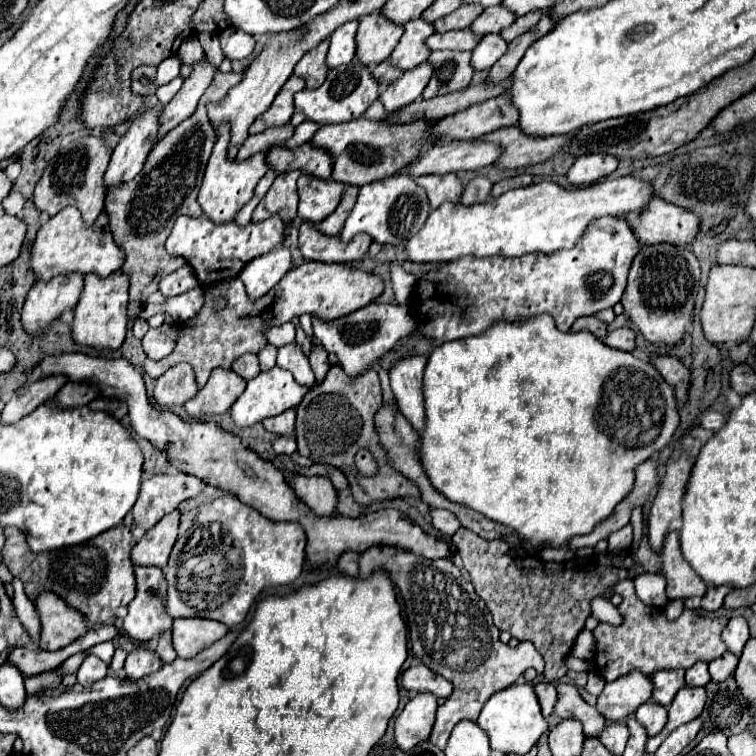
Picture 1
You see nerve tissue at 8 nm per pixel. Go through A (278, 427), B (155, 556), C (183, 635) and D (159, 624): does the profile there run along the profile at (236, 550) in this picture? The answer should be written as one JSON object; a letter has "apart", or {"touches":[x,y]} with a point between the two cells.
{"A":"apart","B":{"touches":[169,555]},"C":{"touches":[205,618]},"D":{"touches":[166,595]}}

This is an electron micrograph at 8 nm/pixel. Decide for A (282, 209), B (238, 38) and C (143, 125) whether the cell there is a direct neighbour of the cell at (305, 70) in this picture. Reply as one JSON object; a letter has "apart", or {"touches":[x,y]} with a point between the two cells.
{"A":"apart","B":"apart","C":"apart"}

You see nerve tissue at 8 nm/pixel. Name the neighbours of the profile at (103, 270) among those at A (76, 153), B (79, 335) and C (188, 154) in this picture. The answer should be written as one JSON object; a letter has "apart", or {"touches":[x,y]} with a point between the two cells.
{"A":{"touches":[80,215]},"B":{"touches":[101,276]},"C":{"touches":[113,239]}}

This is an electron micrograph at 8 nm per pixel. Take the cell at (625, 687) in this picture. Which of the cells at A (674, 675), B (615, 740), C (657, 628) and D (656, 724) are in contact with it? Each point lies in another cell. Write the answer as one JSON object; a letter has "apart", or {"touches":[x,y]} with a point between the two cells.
{"A":{"touches":[652,686]},"B":{"touches":[616,721]},"C":{"touches":[629,672]},"D":{"touches":[642,704]}}

